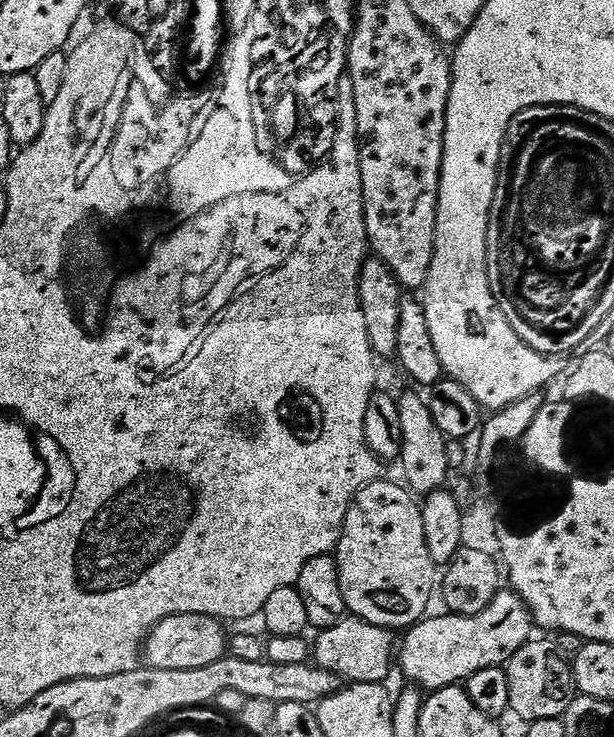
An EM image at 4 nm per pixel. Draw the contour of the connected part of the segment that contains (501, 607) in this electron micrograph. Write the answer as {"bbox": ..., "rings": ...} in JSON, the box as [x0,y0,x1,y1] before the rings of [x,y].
{"bbox":[398,590,534,690],"rings":[[[502,590],[490,602],[486,610],[477,616],[432,616],[413,624],[411,628],[403,633],[398,644],[398,668],[405,676],[407,683],[419,686],[424,690],[435,690],[437,688],[450,688],[468,680],[470,674],[478,674],[478,670],[487,668],[499,668],[507,665],[508,659],[519,650],[523,644],[527,644],[534,636],[534,625],[532,615],[528,613],[527,606],[522,602],[520,595],[511,590]]]}

